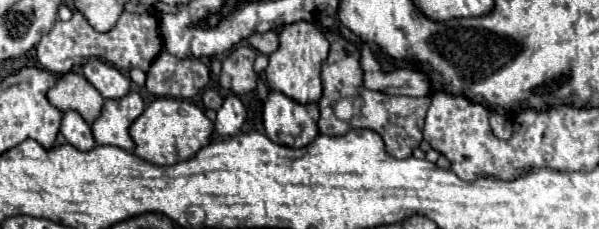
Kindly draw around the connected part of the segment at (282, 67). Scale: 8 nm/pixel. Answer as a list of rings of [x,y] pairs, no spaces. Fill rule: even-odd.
[[[296,22],[284,26],[280,32],[280,48],[270,54],[270,62],[266,66],[268,86],[274,92],[282,92],[284,96],[292,98],[298,104],[312,104],[318,102],[322,96],[322,80],[320,80],[320,66],[326,60],[330,44],[326,36],[312,24],[312,22]]]

